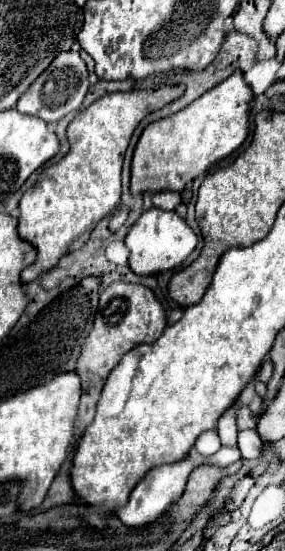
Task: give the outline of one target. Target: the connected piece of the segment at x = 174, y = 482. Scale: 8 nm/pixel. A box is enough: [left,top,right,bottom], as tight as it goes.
[116,449,202,528]

